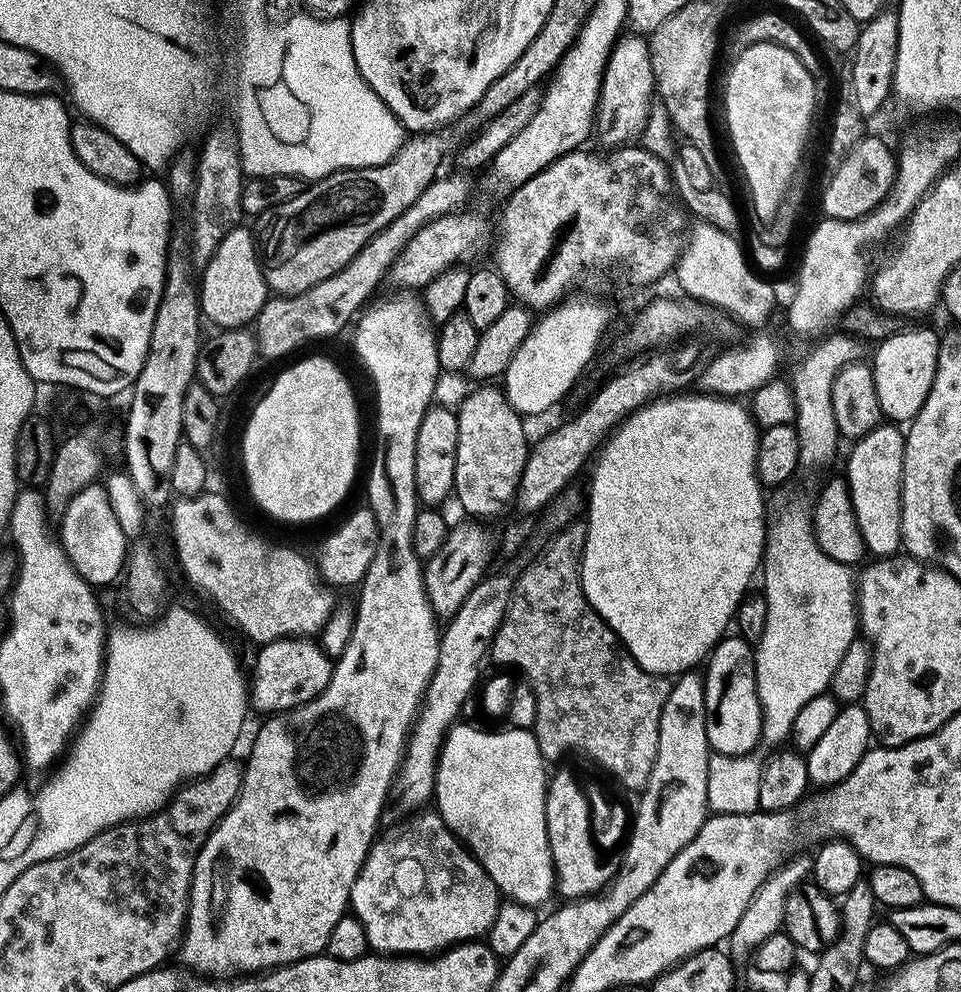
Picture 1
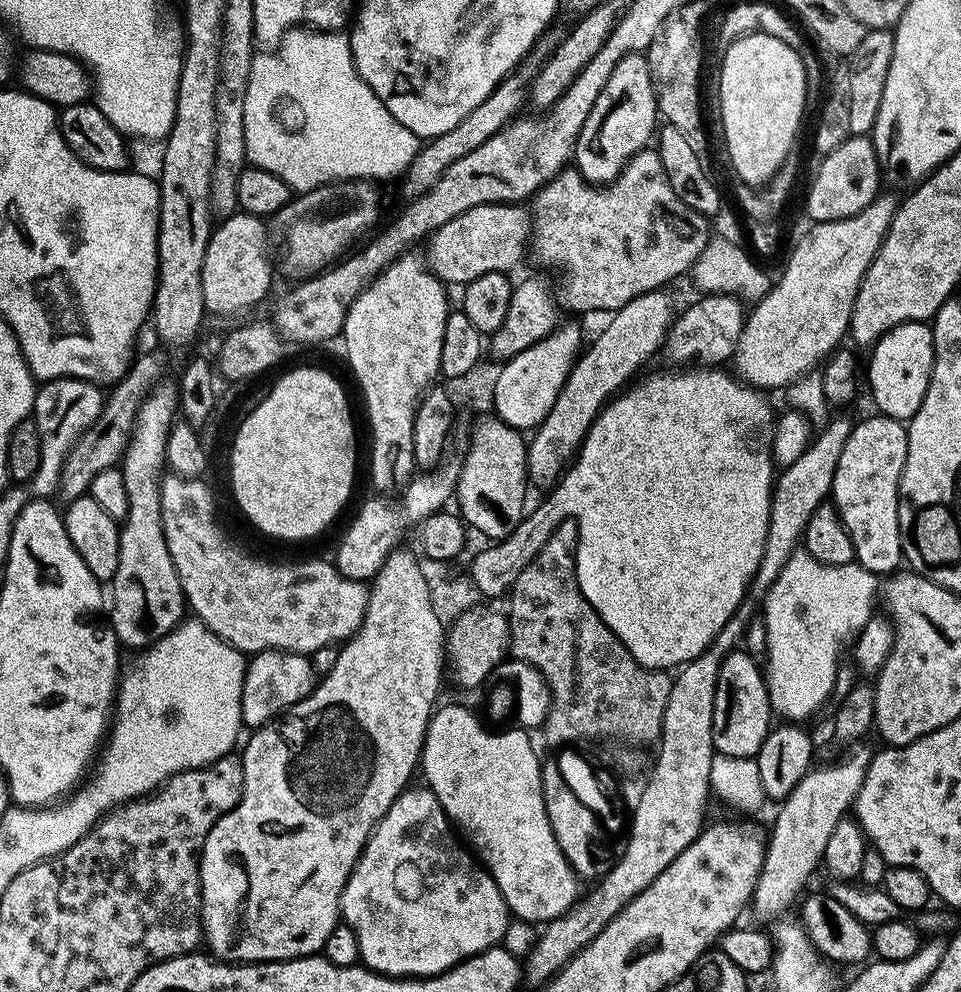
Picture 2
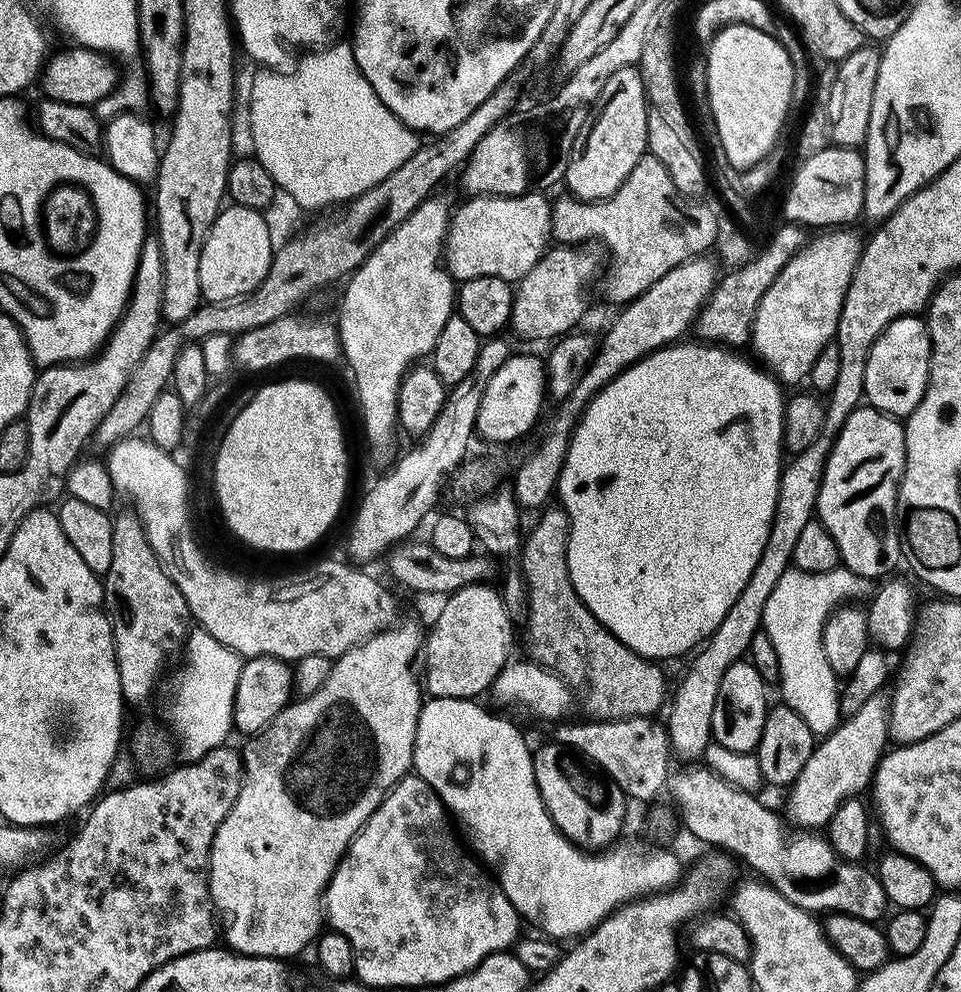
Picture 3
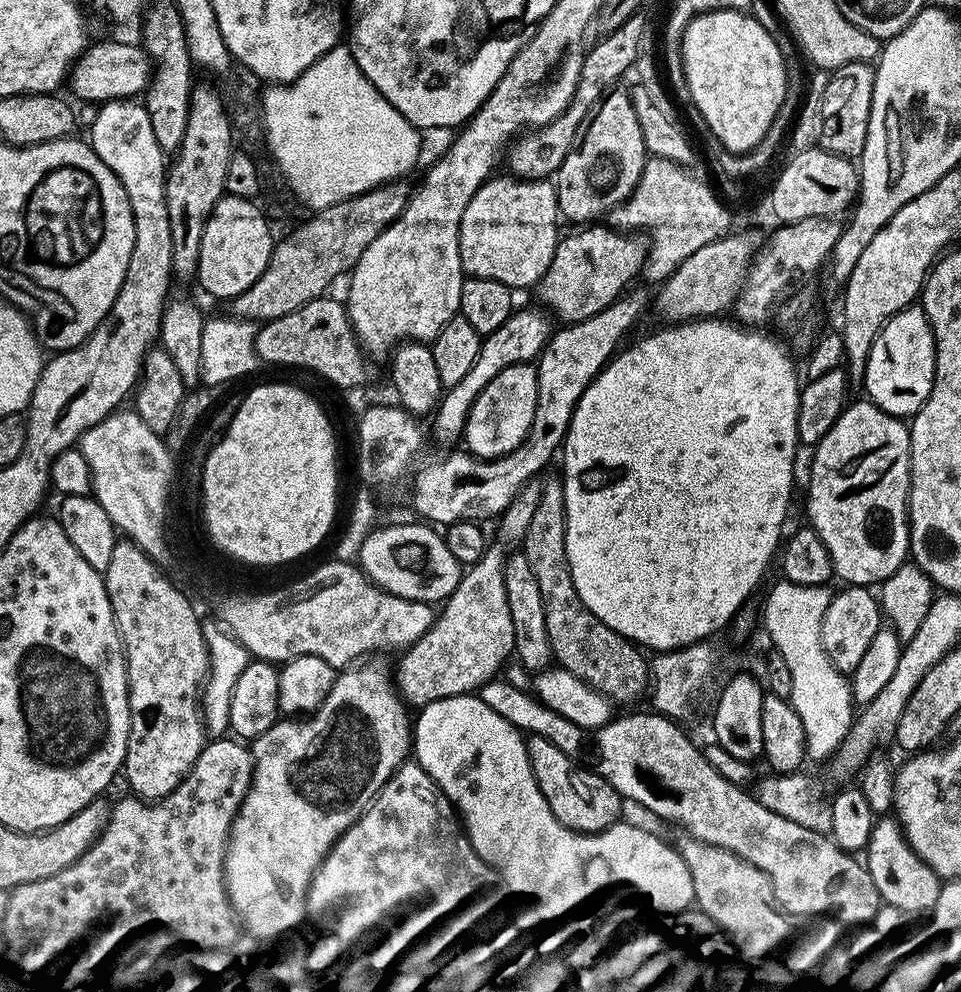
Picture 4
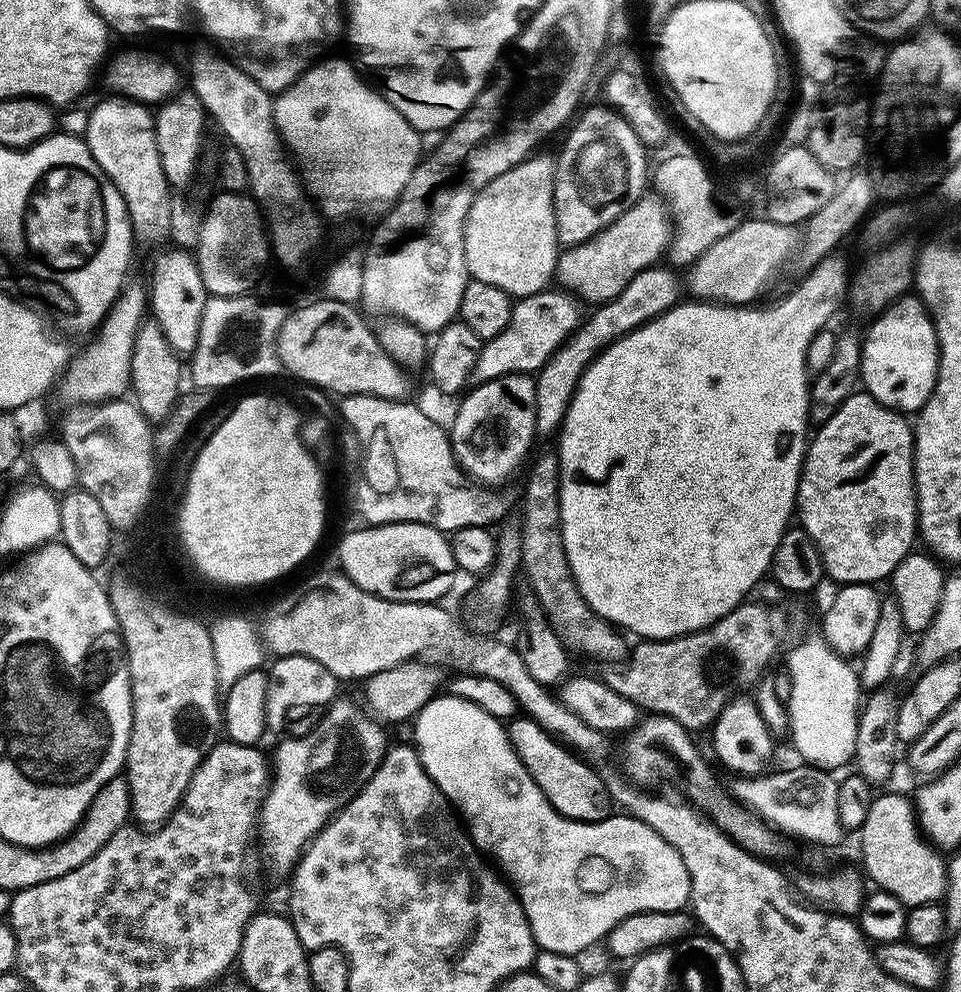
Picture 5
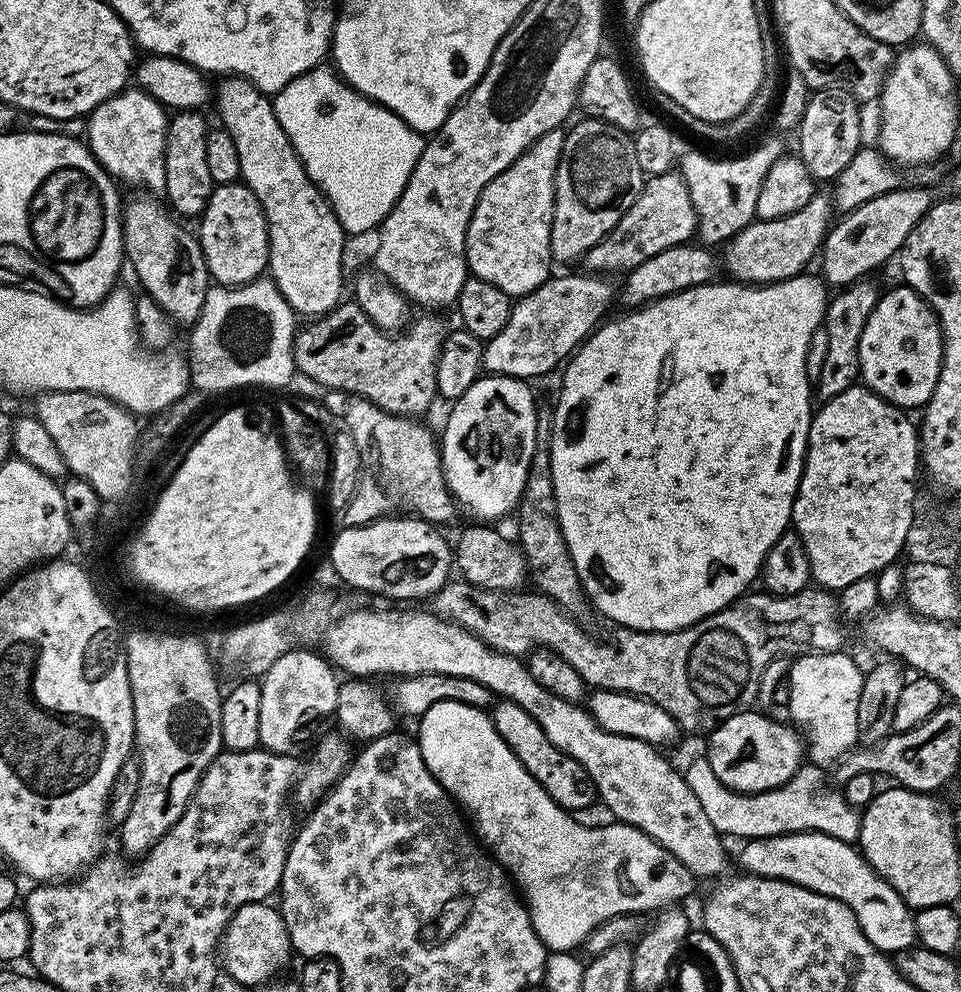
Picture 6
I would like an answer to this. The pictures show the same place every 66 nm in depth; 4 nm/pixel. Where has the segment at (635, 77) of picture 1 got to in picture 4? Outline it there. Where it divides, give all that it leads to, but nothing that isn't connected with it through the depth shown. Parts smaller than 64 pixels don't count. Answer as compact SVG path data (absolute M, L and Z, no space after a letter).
M624 86L609 88L590 110L570 154L566 154L554 177L559 215L573 220L576 226L611 214L635 190L644 169L646 149L642 126L638 126L638 114L634 114L631 91L620 87Z

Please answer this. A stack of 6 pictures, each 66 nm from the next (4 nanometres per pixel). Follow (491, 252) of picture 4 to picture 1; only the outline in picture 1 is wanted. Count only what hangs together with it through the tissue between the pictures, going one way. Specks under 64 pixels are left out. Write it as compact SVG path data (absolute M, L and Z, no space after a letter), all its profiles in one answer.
M453 214L432 220L404 248L403 254L392 263L390 280L400 290L423 290L448 268L457 267L471 252L480 252L488 240L488 224L480 216Z

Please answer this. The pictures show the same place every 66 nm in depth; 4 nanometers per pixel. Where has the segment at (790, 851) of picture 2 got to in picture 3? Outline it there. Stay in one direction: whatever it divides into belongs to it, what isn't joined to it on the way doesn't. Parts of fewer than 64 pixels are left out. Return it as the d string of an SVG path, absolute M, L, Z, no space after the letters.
M883 691L869 698L862 708L850 717L841 719L833 732L828 733L817 743L816 749L810 754L810 762L802 766L802 774L790 785L792 792L788 796L788 816L800 830L820 830L834 818L838 806L844 800L850 800L861 795L860 791L871 785L876 774L876 767L880 764L880 757L884 755L890 744L888 735L888 705L889 697Z

